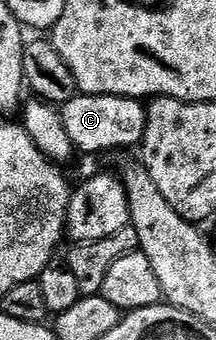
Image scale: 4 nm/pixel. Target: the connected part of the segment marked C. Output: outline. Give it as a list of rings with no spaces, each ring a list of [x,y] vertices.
[[[82,95],[68,99],[60,108],[61,120],[78,152],[93,155],[112,143],[121,147],[136,148],[145,136],[145,113],[147,107],[140,99],[126,99],[124,95]]]

